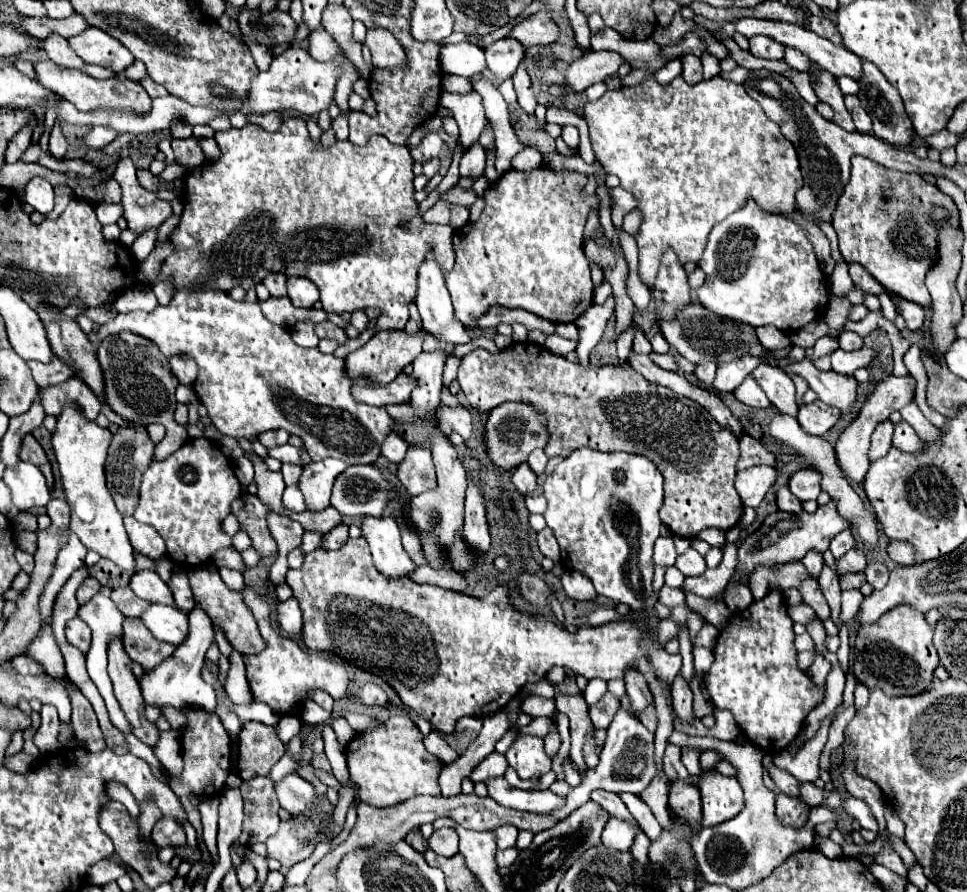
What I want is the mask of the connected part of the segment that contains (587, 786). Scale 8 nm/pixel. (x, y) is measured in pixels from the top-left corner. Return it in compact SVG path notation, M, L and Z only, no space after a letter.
M618 711L612 725L608 727L608 737L604 743L604 749L600 753L600 763L594 769L588 769L588 773L582 777L582 783L578 787L574 787L566 799L564 799L564 809L556 809L554 813L550 813L552 817L556 817L558 821L562 821L564 817L568 817L572 811L576 811L578 807L582 807L586 801L590 801L590 793L596 789L604 789L604 791L612 791L612 793L640 793L648 787L648 783L652 781L652 777L656 775L656 763L654 763L654 735L632 715L628 715L626 711Z

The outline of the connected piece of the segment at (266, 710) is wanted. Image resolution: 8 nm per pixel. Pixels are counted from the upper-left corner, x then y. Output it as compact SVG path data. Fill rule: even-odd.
M226 694L224 695L224 703L235 711L242 724L249 721L258 721L271 726L276 724L280 718L280 716L273 712L265 703L252 702L247 705L236 705L229 700Z

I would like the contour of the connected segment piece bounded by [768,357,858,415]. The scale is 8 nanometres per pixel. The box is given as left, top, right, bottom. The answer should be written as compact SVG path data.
M788 357L780 359L780 361L768 361L768 365L776 365L782 367L784 373L792 373L792 375L800 375L802 379L808 381L810 389L818 393L818 399L828 403L828 405L836 405L838 409L842 409L842 413L850 413L850 407L856 399L856 379L854 377L846 377L834 371L818 371L814 367L814 363L804 357L802 361L792 361Z

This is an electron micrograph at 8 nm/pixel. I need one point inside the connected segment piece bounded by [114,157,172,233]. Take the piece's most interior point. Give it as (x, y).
(142, 209)

